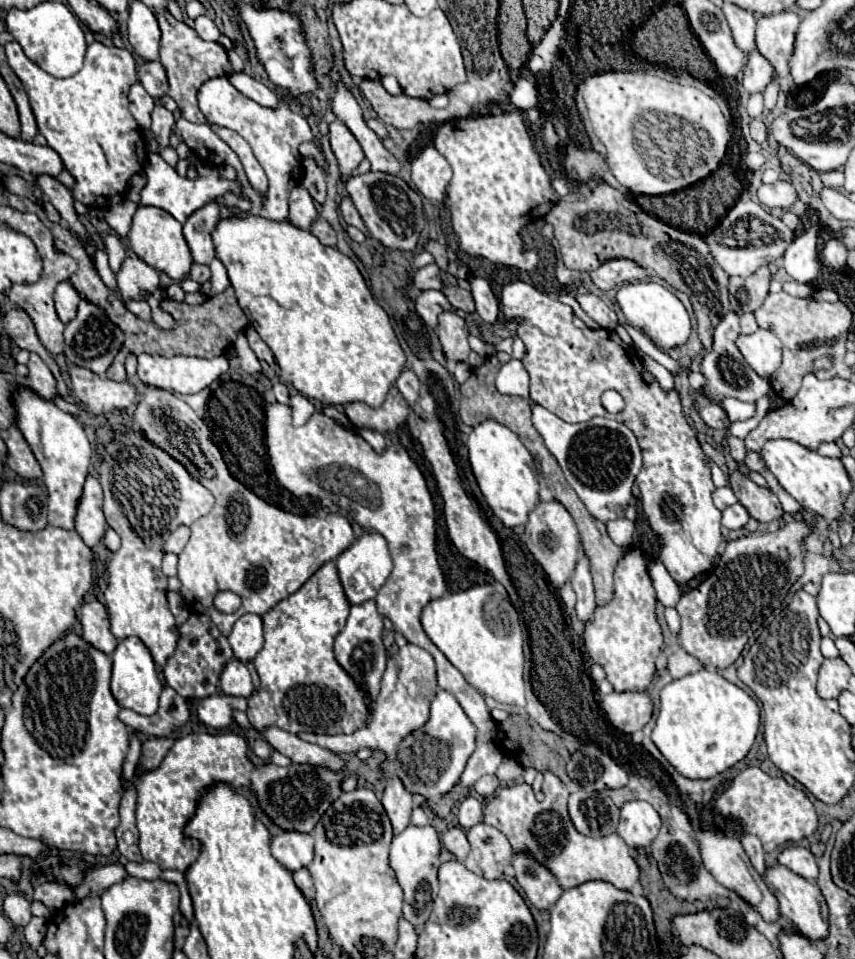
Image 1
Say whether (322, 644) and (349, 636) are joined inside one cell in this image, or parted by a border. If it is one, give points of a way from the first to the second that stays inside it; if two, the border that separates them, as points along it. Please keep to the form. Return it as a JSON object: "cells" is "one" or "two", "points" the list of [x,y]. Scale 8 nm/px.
{"cells":"two","points":[[351,605],[346,626],[336,637],[333,650],[336,661],[350,675],[353,682],[364,692],[365,698],[368,699],[369,714]]}

